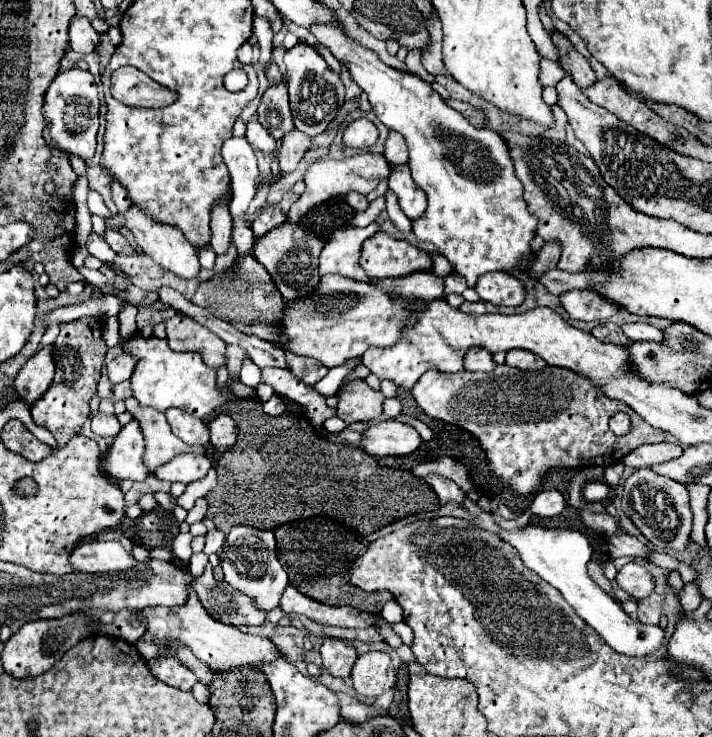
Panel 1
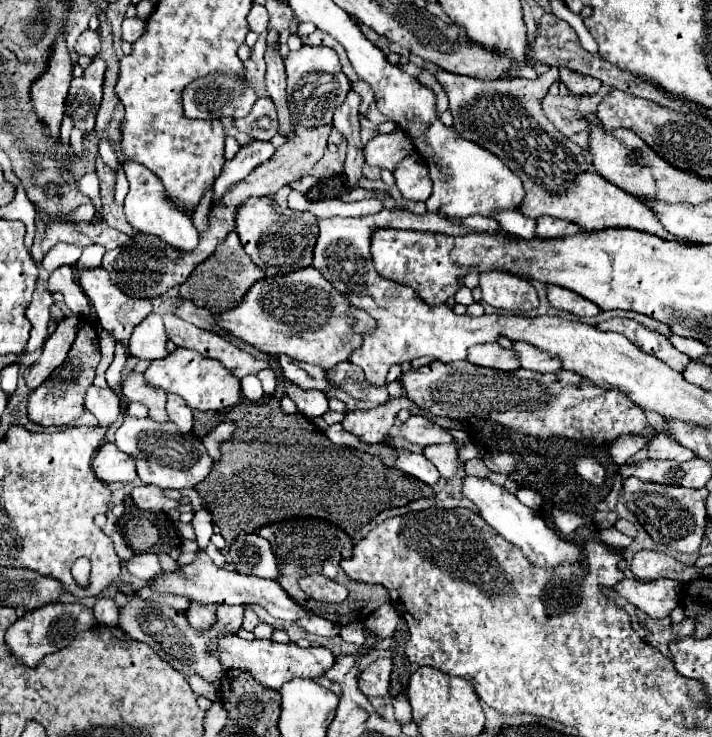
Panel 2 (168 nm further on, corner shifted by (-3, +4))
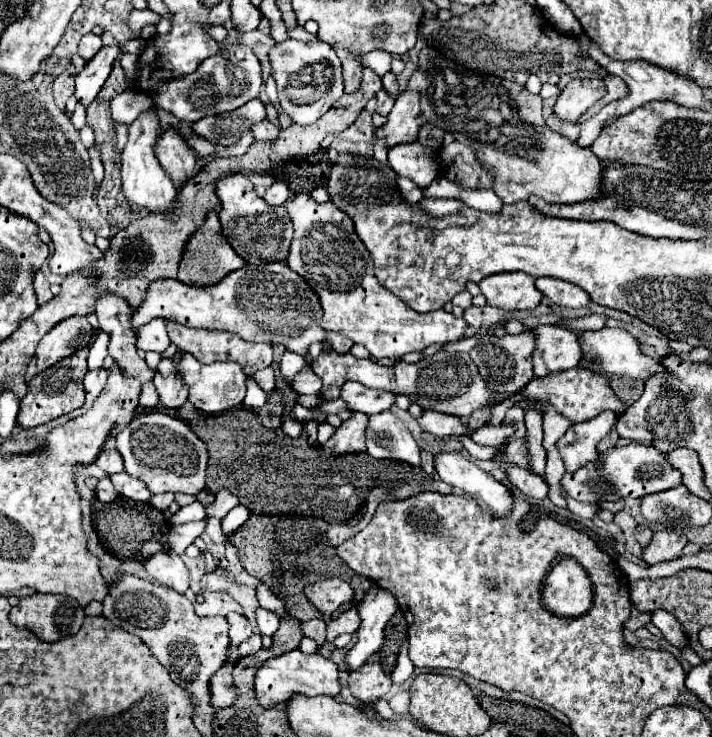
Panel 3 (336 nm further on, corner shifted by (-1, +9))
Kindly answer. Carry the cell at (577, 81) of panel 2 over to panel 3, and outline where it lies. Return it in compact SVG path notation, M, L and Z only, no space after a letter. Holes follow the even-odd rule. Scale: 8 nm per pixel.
M572 79L560 93L554 115L560 121L576 123L586 109L606 95L606 85L602 79Z

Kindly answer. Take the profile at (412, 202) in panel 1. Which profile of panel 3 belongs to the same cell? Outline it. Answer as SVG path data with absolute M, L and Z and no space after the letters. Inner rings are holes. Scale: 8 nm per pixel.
M414 141L410 145L396 145L388 151L390 167L400 175L412 179L418 187L428 187L440 173L430 147Z

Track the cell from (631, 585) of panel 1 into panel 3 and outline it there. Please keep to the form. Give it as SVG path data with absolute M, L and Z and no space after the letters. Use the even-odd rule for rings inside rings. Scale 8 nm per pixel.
M672 529L666 531L658 531L652 537L650 547L644 549L644 561L648 565L656 565L660 561L672 561L676 557L680 557L682 547L688 543L684 533L676 533Z

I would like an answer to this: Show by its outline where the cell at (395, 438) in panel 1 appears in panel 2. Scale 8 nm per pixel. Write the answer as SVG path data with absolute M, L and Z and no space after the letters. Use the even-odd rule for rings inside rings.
M410 416L402 428L402 438L406 438L412 444L418 446L428 446L428 444L444 444L444 442L452 442L452 436L448 432L444 432L440 426L428 422L424 416Z

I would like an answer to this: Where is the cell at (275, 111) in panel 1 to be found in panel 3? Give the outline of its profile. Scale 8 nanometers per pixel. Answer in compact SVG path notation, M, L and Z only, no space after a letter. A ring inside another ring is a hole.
M254 99L254 101L248 101L246 105L242 105L242 109L236 109L234 113L202 117L200 121L192 123L190 129L194 135L198 135L202 139L228 147L240 135L244 135L252 125L260 123L264 117L266 117L264 103L260 99Z

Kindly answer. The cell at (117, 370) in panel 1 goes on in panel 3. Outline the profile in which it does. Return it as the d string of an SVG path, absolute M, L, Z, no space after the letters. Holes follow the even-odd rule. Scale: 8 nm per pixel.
M152 319L148 325L144 325L138 333L138 343L136 347L140 351L156 351L164 353L170 345L170 337L166 333L166 323L164 319Z

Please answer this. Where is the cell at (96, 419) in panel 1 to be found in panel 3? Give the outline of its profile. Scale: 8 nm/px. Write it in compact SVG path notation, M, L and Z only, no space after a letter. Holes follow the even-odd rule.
M106 369L88 371L86 377L84 377L84 389L86 389L86 393L90 393L92 397L98 397L100 391L104 389L104 385L106 385L106 377L108 377Z

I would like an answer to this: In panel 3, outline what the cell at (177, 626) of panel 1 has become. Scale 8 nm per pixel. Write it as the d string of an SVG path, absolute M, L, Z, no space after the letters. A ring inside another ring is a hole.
M300 649L284 653L280 657L268 659L256 673L254 681L254 691L256 699L262 707L274 707L278 703L286 703L294 695L306 695L306 697L316 697L316 695L330 695L336 697L340 693L340 681L338 681L338 665L320 653L306 655Z

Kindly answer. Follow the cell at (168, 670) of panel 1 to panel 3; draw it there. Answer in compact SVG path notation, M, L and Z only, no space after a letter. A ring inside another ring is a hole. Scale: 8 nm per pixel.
M226 663L210 681L210 691L212 691L212 703L214 707L230 707L238 699L236 685L232 681L232 663Z

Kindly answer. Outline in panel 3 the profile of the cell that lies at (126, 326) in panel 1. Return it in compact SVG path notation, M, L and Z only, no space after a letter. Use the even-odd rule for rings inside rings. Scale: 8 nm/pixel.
M142 413L116 435L116 449L124 459L124 471L146 483L152 495L188 493L198 495L206 487L206 445L190 427L168 413Z

